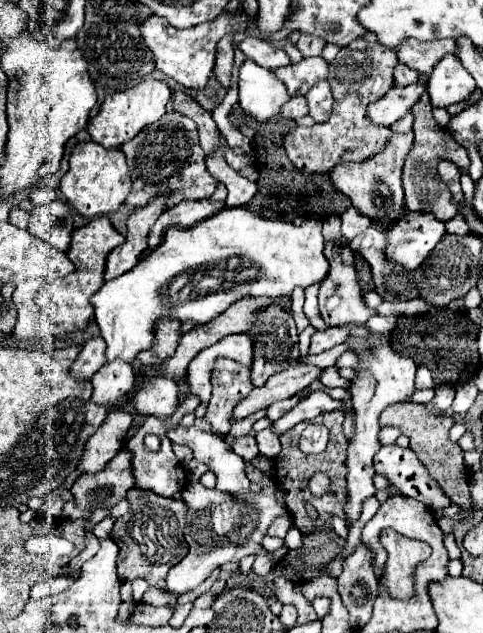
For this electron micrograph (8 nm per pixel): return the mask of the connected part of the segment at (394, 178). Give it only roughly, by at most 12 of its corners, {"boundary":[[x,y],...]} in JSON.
{"boundary":[[412,133],[328,173],[360,213],[382,227],[404,209],[404,159]]}

